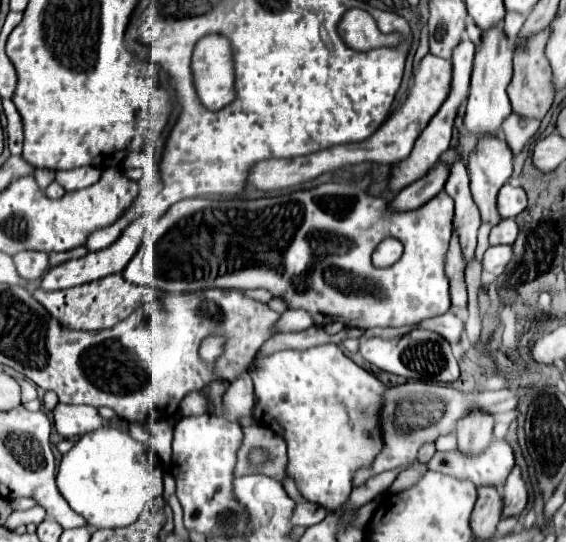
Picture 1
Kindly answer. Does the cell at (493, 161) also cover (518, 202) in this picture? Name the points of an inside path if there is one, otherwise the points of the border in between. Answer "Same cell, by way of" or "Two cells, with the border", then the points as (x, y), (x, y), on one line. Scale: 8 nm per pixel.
Two cells, with the border (502, 219), (502, 217), (499, 215), (499, 212), (497, 211), (497, 197), (499, 191), (501, 190), (501, 187), (503, 187), (505, 183), (511, 181)

